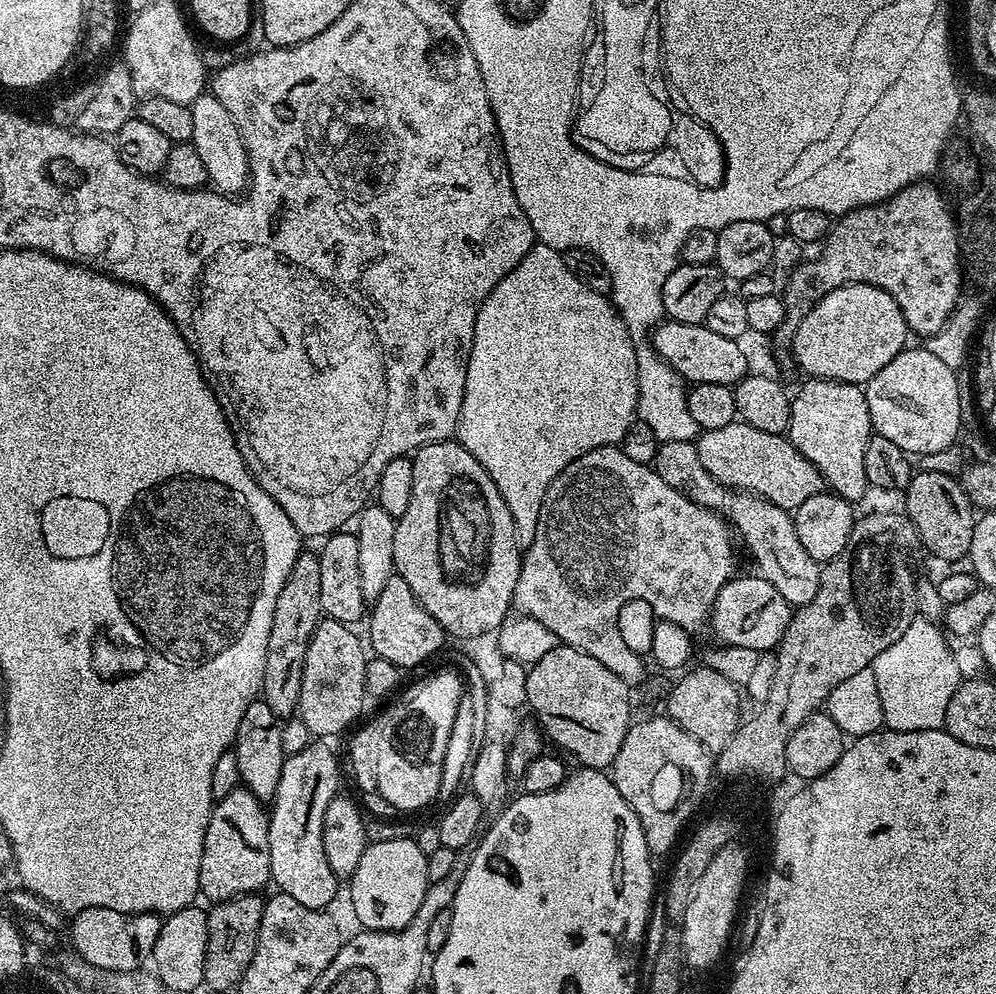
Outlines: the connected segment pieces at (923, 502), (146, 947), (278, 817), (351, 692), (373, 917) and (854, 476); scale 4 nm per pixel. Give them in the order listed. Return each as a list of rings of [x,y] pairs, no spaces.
[[[917,471],[903,493],[903,511],[916,528],[921,545],[925,544],[940,560],[964,560],[974,538],[977,517],[972,516],[974,505],[969,500],[961,481],[946,472]]]
[[[87,908],[75,913],[72,920],[72,948],[92,968],[101,968],[108,974],[132,974],[143,963],[150,959],[154,948],[154,942],[158,938],[162,920],[157,913],[150,912],[119,912],[118,910],[106,910],[105,908]]]
[[[312,742],[301,753],[285,759],[268,817],[271,883],[302,902],[302,906],[321,910],[328,907],[338,887],[334,870],[326,863],[326,850],[322,850],[322,817],[338,794],[336,787],[340,784],[336,756],[327,746],[324,742]]]
[[[323,619],[307,648],[297,713],[313,737],[330,739],[328,737],[344,731],[362,712],[367,697],[365,666],[368,656],[364,654],[363,641],[360,642],[353,632],[349,625]]]
[[[415,839],[369,843],[350,881],[355,913],[360,928],[369,932],[397,932],[418,914],[430,883],[426,874],[427,856],[418,850]]]
[[[808,378],[803,382],[805,384],[801,386],[800,393],[795,393],[795,395],[792,396],[792,417],[790,418],[790,426],[788,427],[786,435],[802,455],[806,458],[810,458],[810,462],[814,462],[816,469],[824,475],[827,487],[831,489],[831,491],[842,497],[843,500],[857,502],[856,500],[863,498],[864,491],[869,491],[870,488],[868,479],[866,478],[866,470],[864,469],[864,459],[866,458],[866,442],[874,434],[872,431],[872,423],[870,422],[870,410],[866,406],[864,388],[859,384],[847,384],[846,382],[838,382],[837,380],[817,380],[815,378]]]

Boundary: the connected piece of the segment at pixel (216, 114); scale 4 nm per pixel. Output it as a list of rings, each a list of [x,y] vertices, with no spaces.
[[[211,94],[200,95],[190,107],[193,114],[193,136],[190,142],[202,157],[211,187],[230,197],[243,193],[250,184],[248,147],[230,110],[226,110],[226,106],[222,106],[222,102],[218,102],[218,98]]]

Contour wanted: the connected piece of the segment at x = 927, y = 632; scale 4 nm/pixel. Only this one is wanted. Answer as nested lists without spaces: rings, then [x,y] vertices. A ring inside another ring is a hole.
[[[917,616],[901,638],[875,659],[871,670],[879,692],[883,725],[893,732],[913,732],[943,727],[952,694],[961,684],[962,674],[935,621]]]

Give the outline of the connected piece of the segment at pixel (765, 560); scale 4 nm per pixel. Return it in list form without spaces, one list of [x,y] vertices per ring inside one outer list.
[[[736,494],[731,497],[730,524],[737,533],[744,535],[744,544],[756,559],[755,571],[786,598],[793,606],[808,604],[818,594],[821,561],[810,558],[798,538],[798,530],[793,513],[787,508],[774,506],[774,502],[763,500],[751,494]]]

